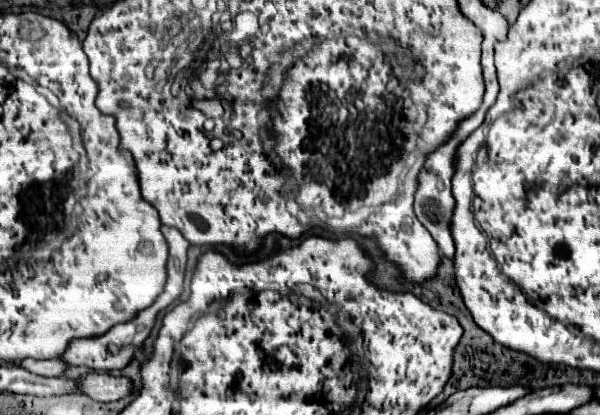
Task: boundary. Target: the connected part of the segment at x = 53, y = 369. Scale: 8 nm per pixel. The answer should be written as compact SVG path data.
M25 359L23 363L19 363L21 367L25 367L27 371L31 371L31 373L37 373L37 375L49 375L49 377L59 377L59 375L63 375L67 369L69 369L69 365L65 363L65 361L61 361L61 359L49 359L49 361L35 361L35 359Z

